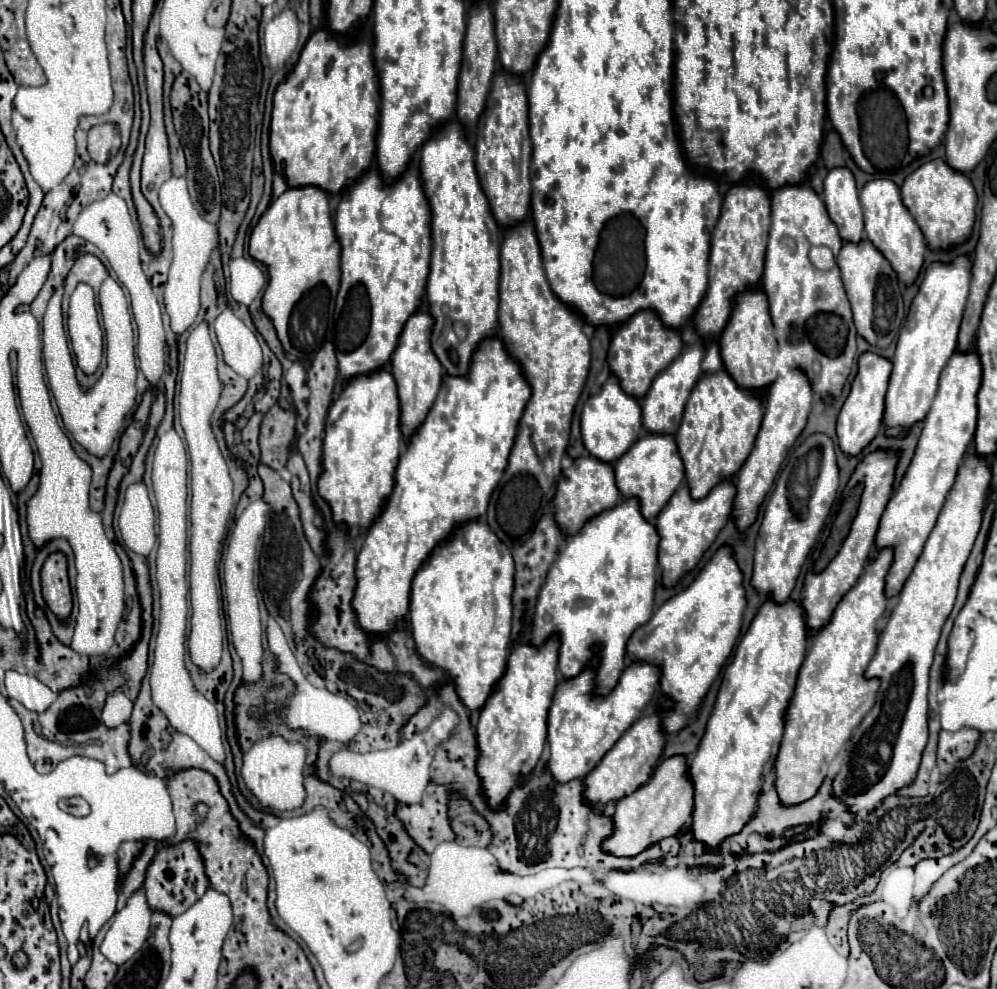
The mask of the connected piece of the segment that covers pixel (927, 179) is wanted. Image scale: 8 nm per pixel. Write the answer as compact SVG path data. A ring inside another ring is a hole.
M932 159L912 171L902 185L902 201L922 229L930 249L948 249L954 243L964 243L974 225L976 191L970 179L952 169L946 159Z

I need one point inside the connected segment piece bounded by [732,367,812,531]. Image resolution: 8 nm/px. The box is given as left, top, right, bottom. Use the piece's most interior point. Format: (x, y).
(789, 399)

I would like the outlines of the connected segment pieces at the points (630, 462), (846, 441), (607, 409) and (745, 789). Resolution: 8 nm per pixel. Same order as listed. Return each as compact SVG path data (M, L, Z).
M644 433L620 459L614 461L616 485L624 497L638 497L640 509L646 519L654 519L668 503L668 497L684 481L684 463L678 455L678 447L668 433Z
M864 351L858 357L858 371L856 377L850 385L850 393L840 409L838 415L838 443L840 449L848 455L858 455L878 433L880 425L882 425L882 417L884 417L884 397L886 397L886 389L888 389L888 379L892 373L892 361L872 353L872 351Z
M610 375L606 383L600 387L596 395L590 395L582 409L582 441L590 455L594 455L600 461L612 463L632 441L636 441L638 435L642 435L642 407L640 401L628 393L622 391L620 381Z
M766 597L760 605L754 621L750 623L746 635L740 639L732 661L728 663L714 711L708 719L706 735L688 767L690 779L694 783L694 813L692 813L692 833L696 841L702 841L708 851L718 851L720 843L734 833L740 833L756 809L756 799L762 791L764 777L774 765L778 747L784 733L784 715L790 705L798 671L806 655L808 645L808 625L804 609L800 603L788 599L776 603Z

